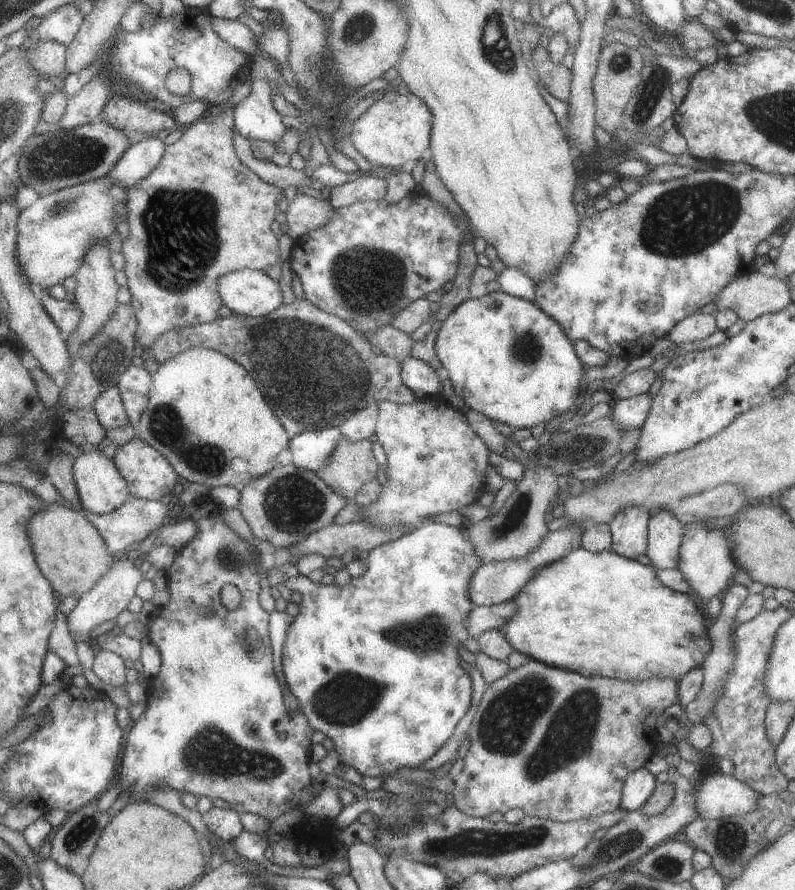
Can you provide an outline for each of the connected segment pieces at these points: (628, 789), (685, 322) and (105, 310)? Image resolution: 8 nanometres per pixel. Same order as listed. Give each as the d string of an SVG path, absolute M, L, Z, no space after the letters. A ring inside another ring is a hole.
M644 765L638 770L634 770L624 780L620 807L625 811L640 811L641 806L645 804L657 786L655 775Z
M693 312L690 316L683 318L674 328L670 329L667 337L675 344L682 342L696 342L708 338L719 330L716 324L715 314Z
M94 242L84 260L82 260L82 266L76 270L74 278L76 279L75 290L73 291L75 295L76 304L80 306L82 310L82 320L78 324L78 328L72 332L71 336L66 336L70 340L78 340L80 346L86 344L88 340L94 338L94 334L98 334L98 330L112 318L112 312L118 304L116 300L116 293L118 292L118 284L114 279L116 276L116 271L112 268L111 263L111 251L106 246L106 242Z

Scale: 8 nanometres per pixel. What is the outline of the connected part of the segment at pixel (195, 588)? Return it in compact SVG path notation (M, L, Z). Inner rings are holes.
M197 498L188 506L180 503L168 512L172 524L187 518L194 520L197 532L191 541L177 550L174 562L166 570L170 600L147 624L147 636L160 650L161 665L157 676L147 682L146 710L130 728L123 757L119 758L117 779L121 792L130 793L129 802L148 802L147 793L152 786L166 786L178 790L181 795L186 792L196 797L220 798L236 812L259 814L268 822L274 822L285 812L300 812L299 823L290 828L288 835L291 832L290 837L299 844L315 843L321 849L327 849L323 855L328 859L328 849L336 842L330 827L327 823L310 824L306 814L306 806L319 795L311 786L313 779L308 771L313 730L302 711L288 710L273 668L270 613L258 602L257 549L224 522L220 506L218 510L221 512L216 512L214 504ZM225 584L234 584L242 594L242 602L236 610L228 610L220 602L220 590ZM280 732L287 734L285 739L279 738Z

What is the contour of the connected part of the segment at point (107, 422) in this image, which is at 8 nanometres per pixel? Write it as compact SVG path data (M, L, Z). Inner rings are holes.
M117 385L106 388L93 402L93 409L98 417L98 422L104 430L124 428L129 425L129 420L124 410L121 394Z

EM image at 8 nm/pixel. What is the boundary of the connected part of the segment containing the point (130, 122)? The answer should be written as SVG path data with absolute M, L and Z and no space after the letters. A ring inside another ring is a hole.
M113 94L102 110L101 117L126 134L140 132L157 136L180 128L170 112L151 109L152 104Z

